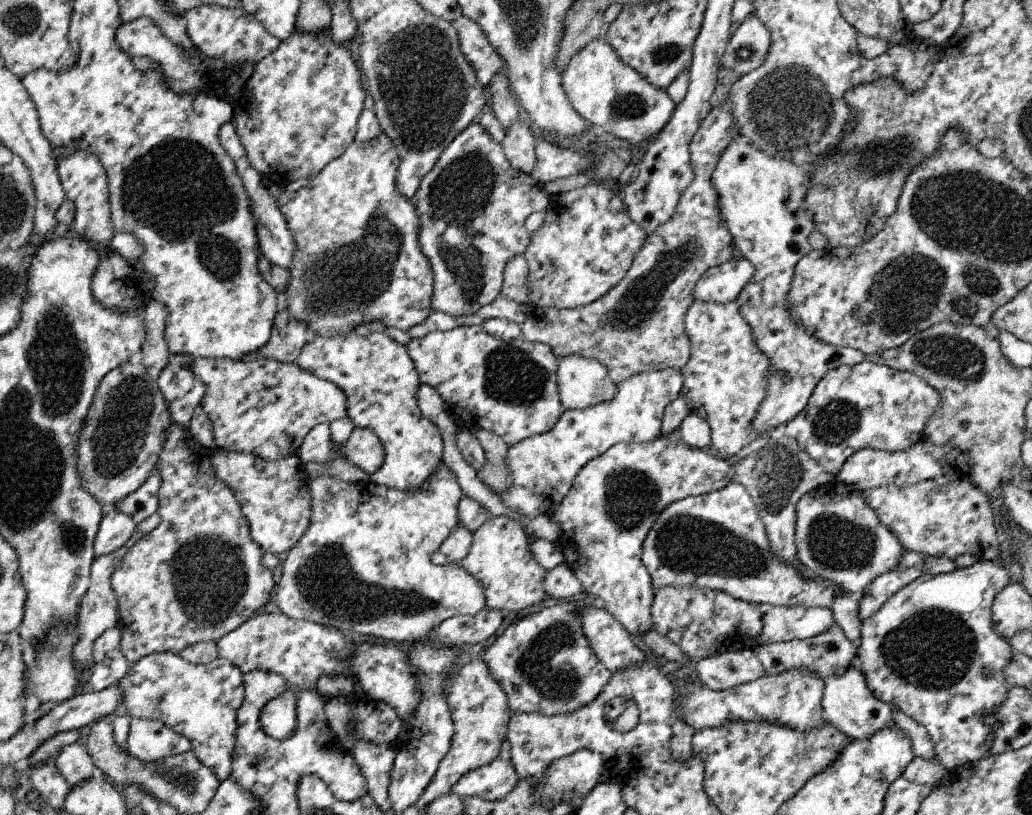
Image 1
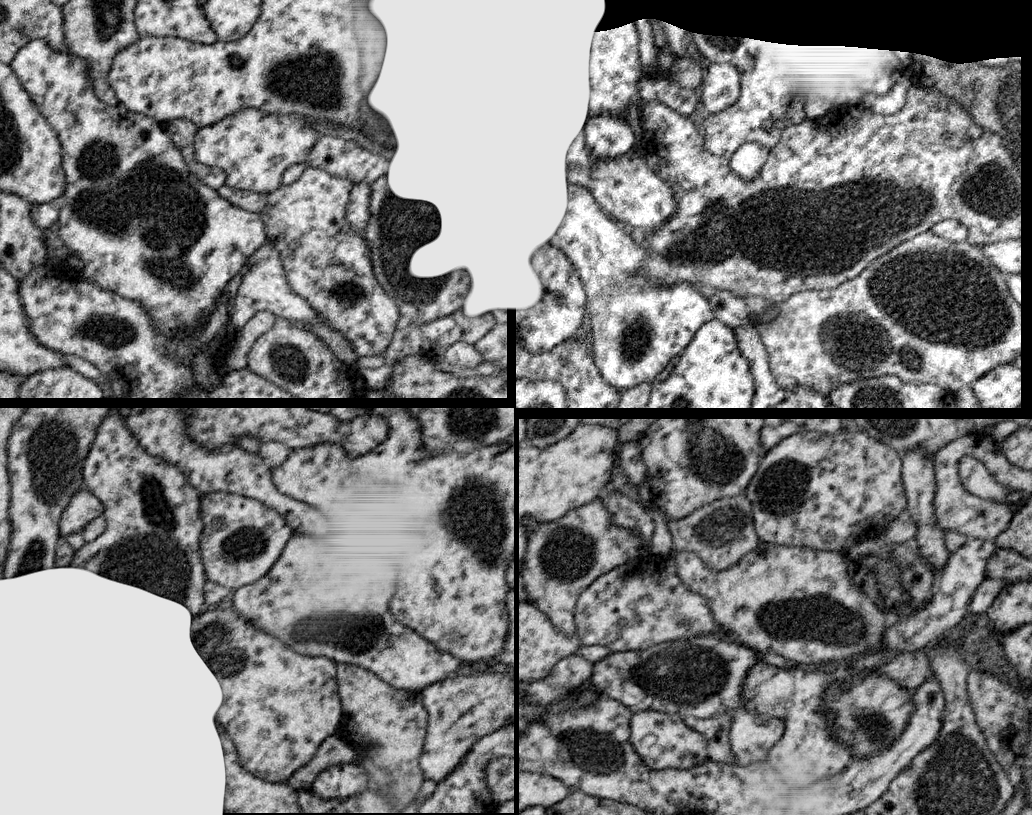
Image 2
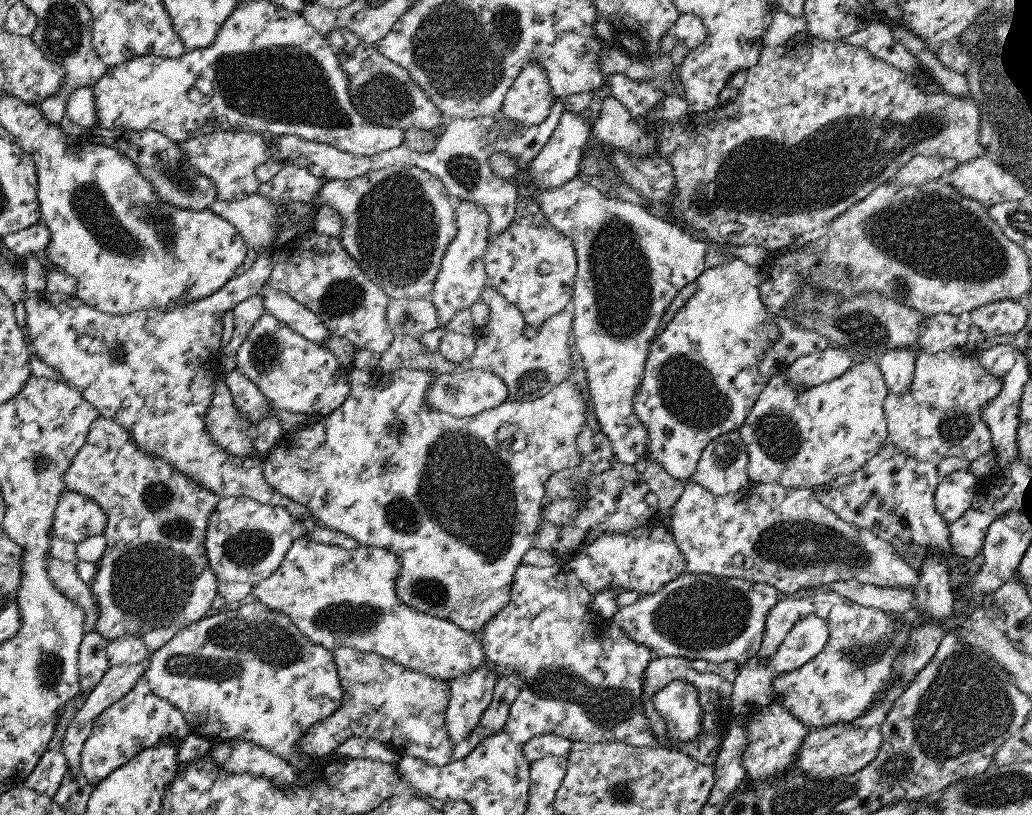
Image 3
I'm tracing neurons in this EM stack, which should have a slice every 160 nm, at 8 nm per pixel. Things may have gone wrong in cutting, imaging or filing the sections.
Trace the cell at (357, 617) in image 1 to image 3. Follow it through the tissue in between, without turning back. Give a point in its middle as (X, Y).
(338, 598)

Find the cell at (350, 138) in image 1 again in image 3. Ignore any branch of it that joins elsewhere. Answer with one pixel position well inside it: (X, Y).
(229, 158)

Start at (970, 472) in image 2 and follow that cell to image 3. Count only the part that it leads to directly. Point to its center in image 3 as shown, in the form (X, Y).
(1011, 486)

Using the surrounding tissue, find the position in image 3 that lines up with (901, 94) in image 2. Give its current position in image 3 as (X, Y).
(866, 31)

